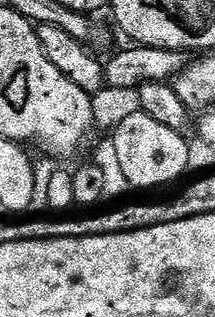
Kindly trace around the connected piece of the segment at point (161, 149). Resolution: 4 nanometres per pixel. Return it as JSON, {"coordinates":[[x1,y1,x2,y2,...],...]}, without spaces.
{"coordinates":[[140,109,126,115,129,116,118,125,117,132,113,135,113,151,117,154,117,163,121,166,126,181,134,183,137,187,157,187,160,183,171,183,177,180,191,161,191,151,185,139,186,136,180,131,160,124]]}

